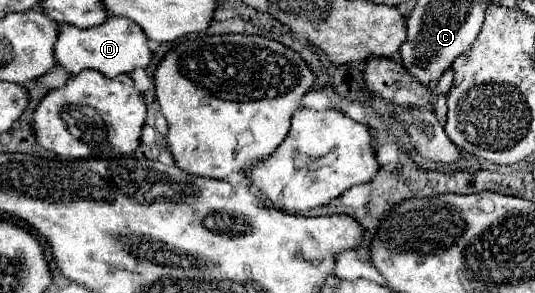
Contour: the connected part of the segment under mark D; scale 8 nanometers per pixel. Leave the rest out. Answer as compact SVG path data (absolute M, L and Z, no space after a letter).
M110 16L104 24L86 30L74 28L72 24L60 24L58 40L54 44L54 60L70 76L90 68L102 72L108 78L114 78L118 74L130 74L134 68L146 68L152 60L152 50L148 48L148 40L138 24L134 24L130 18Z

